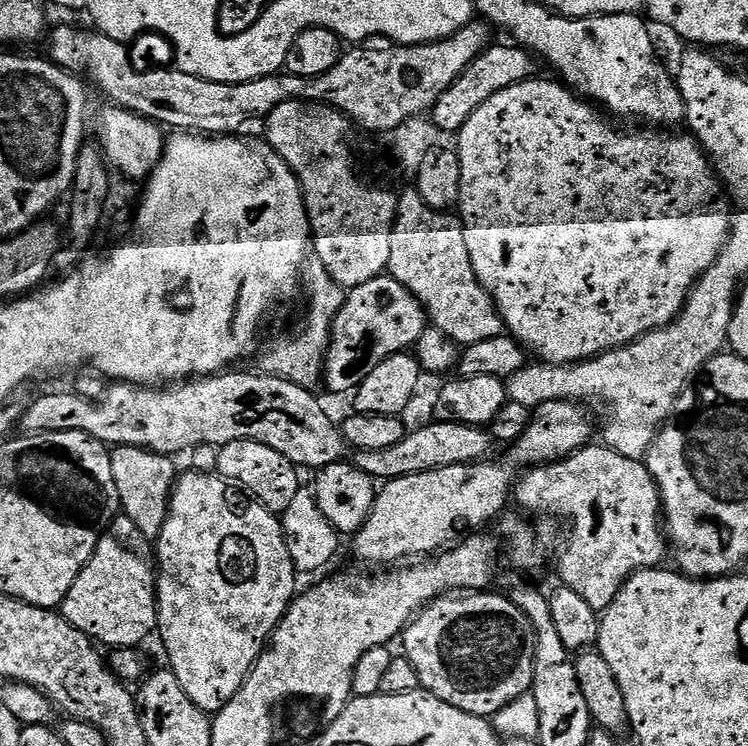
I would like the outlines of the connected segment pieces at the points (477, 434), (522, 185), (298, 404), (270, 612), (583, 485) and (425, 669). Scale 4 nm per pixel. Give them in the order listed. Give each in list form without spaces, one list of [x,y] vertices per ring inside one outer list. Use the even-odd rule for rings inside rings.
[[[436,420],[431,423],[417,432],[409,431],[402,442],[386,450],[356,452],[354,456],[356,468],[377,482],[387,482],[410,474],[422,474],[426,470],[475,464],[493,455],[494,441],[483,427],[475,424],[455,424],[449,420]]]
[[[533,78],[510,86],[494,94],[490,102],[482,102],[482,106],[478,106],[478,110],[474,110],[474,114],[470,114],[468,121],[462,125],[458,133],[462,166],[458,216],[464,226],[466,248],[470,250],[476,280],[492,295],[492,301],[496,303],[496,309],[512,339],[524,345],[531,355],[532,352],[536,355],[533,357],[541,361],[578,364],[581,360],[591,360],[593,356],[610,352],[613,348],[632,344],[639,336],[673,323],[688,301],[688,293],[696,281],[720,259],[728,244],[732,220],[728,216],[729,201],[720,200],[722,188],[718,177],[695,138],[688,134],[667,136],[664,130],[619,132],[599,107],[593,106],[563,83],[552,80]]]
[[[228,370],[223,374],[214,376],[201,376],[183,382],[172,382],[167,386],[145,386],[143,384],[116,382],[107,389],[104,396],[99,400],[88,400],[87,397],[80,395],[73,390],[67,390],[67,392],[48,392],[45,396],[38,397],[29,408],[25,407],[23,411],[21,411],[18,428],[19,431],[26,436],[50,434],[51,432],[84,432],[88,436],[92,436],[95,440],[100,441],[100,443],[105,446],[148,448],[152,452],[162,452],[165,454],[177,454],[176,452],[184,452],[187,448],[200,448],[203,444],[223,446],[230,442],[238,442],[239,440],[253,440],[254,442],[262,442],[262,446],[270,446],[274,450],[278,450],[278,454],[290,458],[290,462],[299,466],[301,469],[312,468],[311,470],[319,470],[326,466],[330,466],[331,464],[339,464],[345,459],[344,451],[346,451],[346,445],[344,442],[344,433],[338,427],[338,424],[335,424],[335,422],[328,417],[327,410],[320,405],[319,398],[315,396],[317,393],[313,391],[313,389],[298,386],[294,382],[290,382],[281,376],[273,376],[271,374],[259,374],[260,376],[255,376],[252,372],[236,371],[240,370]]]
[[[188,472],[185,476],[183,473],[177,479],[176,487],[172,489],[172,505],[168,507],[168,517],[162,528],[162,534],[154,544],[154,560],[158,565],[156,622],[158,637],[160,636],[165,650],[168,651],[167,667],[176,675],[178,682],[182,682],[182,690],[186,690],[186,695],[190,698],[190,702],[194,702],[194,706],[198,706],[209,714],[215,714],[224,709],[230,702],[230,698],[234,698],[234,694],[238,694],[238,690],[244,685],[244,679],[252,673],[252,668],[269,643],[273,630],[280,625],[281,618],[286,614],[286,610],[292,605],[293,599],[297,595],[298,573],[290,558],[281,517],[277,513],[271,512],[265,504],[253,502],[251,499],[248,499],[249,501],[236,500],[235,494],[228,492],[229,481],[219,474],[211,475],[207,476],[204,472]]]
[[[593,442],[587,448],[580,448],[572,456],[565,460],[555,460],[552,464],[541,464],[535,468],[529,468],[519,477],[514,489],[514,500],[521,504],[528,512],[533,512],[536,516],[549,516],[554,523],[560,527],[560,549],[556,552],[556,570],[560,574],[559,583],[565,588],[575,590],[581,598],[586,598],[594,610],[603,614],[607,608],[618,598],[620,587],[631,578],[635,572],[641,572],[644,568],[659,568],[665,563],[664,555],[669,555],[670,544],[662,531],[662,505],[660,502],[660,491],[656,485],[656,479],[650,474],[647,463],[630,458],[622,458],[613,448],[601,446]]]
[[[492,590],[445,594],[433,600],[402,633],[402,655],[418,670],[420,688],[442,698],[450,706],[466,714],[491,718],[502,706],[532,691],[536,666],[536,631],[507,595],[495,596]]]

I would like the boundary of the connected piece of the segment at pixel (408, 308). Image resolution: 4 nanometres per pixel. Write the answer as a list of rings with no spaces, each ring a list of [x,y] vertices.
[[[385,274],[351,289],[332,323],[332,341],[324,355],[323,387],[332,392],[355,393],[360,384],[366,382],[366,377],[386,362],[386,358],[407,353],[418,342],[424,327],[424,307],[393,276]]]

